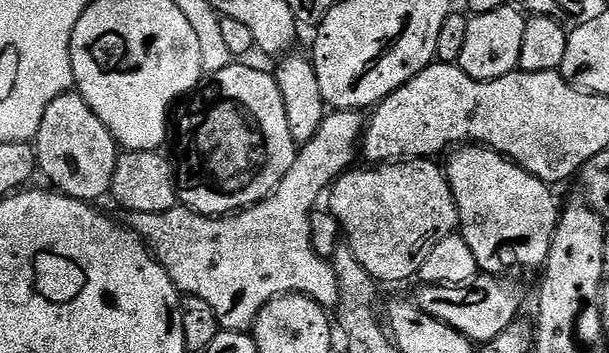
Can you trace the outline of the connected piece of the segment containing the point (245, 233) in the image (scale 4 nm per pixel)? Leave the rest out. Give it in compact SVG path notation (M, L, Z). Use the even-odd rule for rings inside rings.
M331 110L323 119L321 128L317 128L317 136L298 147L293 168L289 168L285 180L277 184L268 198L247 210L210 218L179 204L164 214L127 214L126 225L139 235L139 239L147 245L147 249L165 268L165 272L169 272L169 280L173 280L180 295L205 300L205 304L209 304L209 308L217 312L217 320L224 331L250 331L261 308L265 308L265 304L280 298L282 294L303 294L324 308L334 307L339 300L337 276L332 263L317 256L313 248L309 212L318 207L315 205L318 204L319 197L322 194L324 197L325 192L330 191L331 183L356 165L355 154L357 158L364 129L365 118L360 111Z

